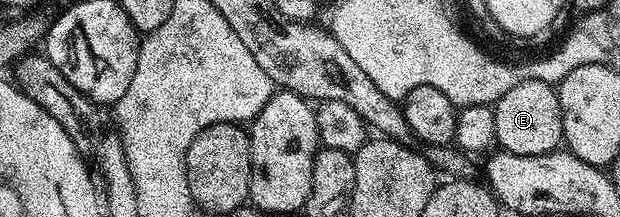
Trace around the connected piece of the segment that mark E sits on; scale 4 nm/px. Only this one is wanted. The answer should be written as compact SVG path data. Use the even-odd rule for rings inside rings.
M522 80L494 105L498 147L504 152L536 156L556 151L564 143L561 96L552 85L540 80Z

